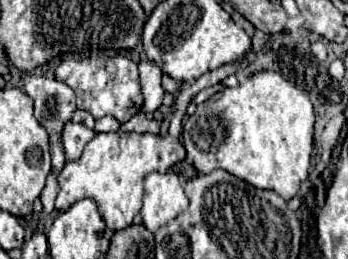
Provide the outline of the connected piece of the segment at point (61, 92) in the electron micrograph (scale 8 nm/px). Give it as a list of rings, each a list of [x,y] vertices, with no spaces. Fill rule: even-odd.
[[[28,75],[28,87],[30,87],[30,97],[34,101],[34,117],[40,121],[40,125],[48,131],[50,135],[50,153],[52,153],[52,169],[50,175],[46,179],[46,187],[42,189],[42,205],[46,213],[54,211],[54,199],[58,193],[58,173],[62,171],[66,159],[64,159],[64,149],[62,149],[62,129],[64,125],[70,121],[72,113],[76,111],[76,95],[72,93],[72,89],[56,79],[48,79],[48,77],[36,77],[36,75]]]

